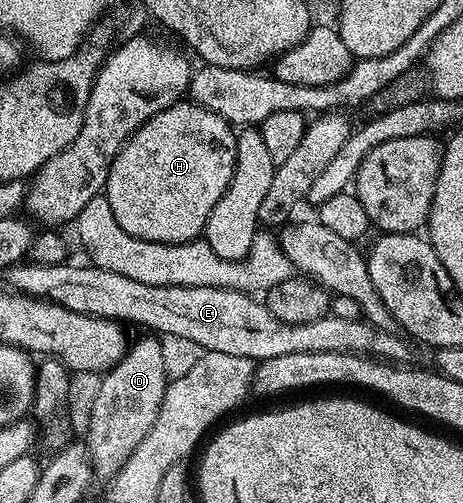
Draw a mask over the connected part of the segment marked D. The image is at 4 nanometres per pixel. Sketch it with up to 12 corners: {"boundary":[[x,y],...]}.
{"boundary":[[162,339],[104,375],[87,449],[113,476],[151,432],[170,379]]}

